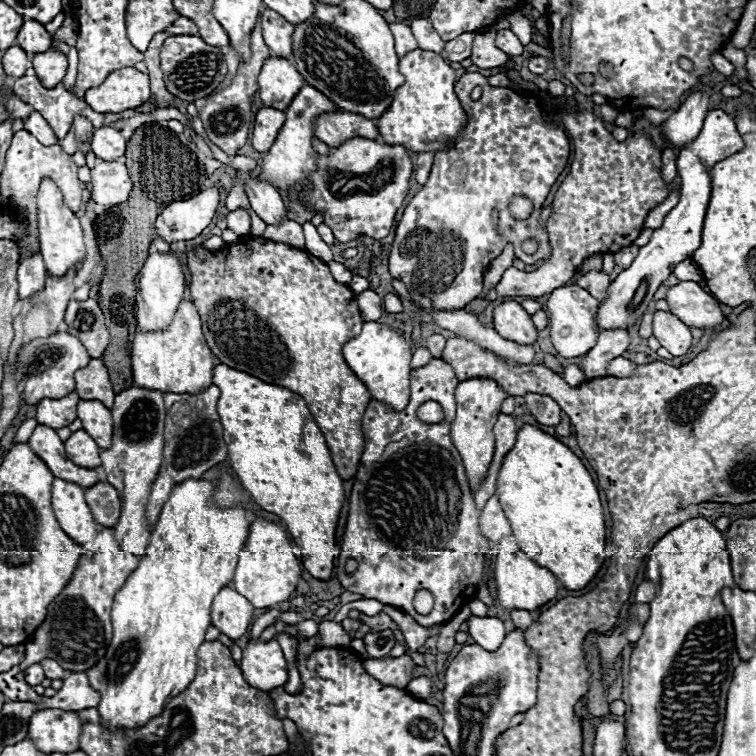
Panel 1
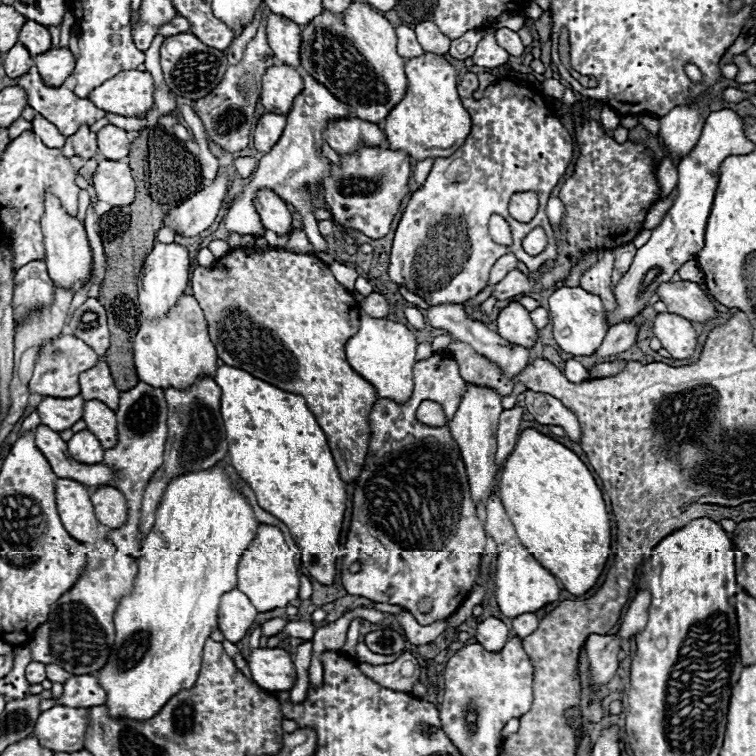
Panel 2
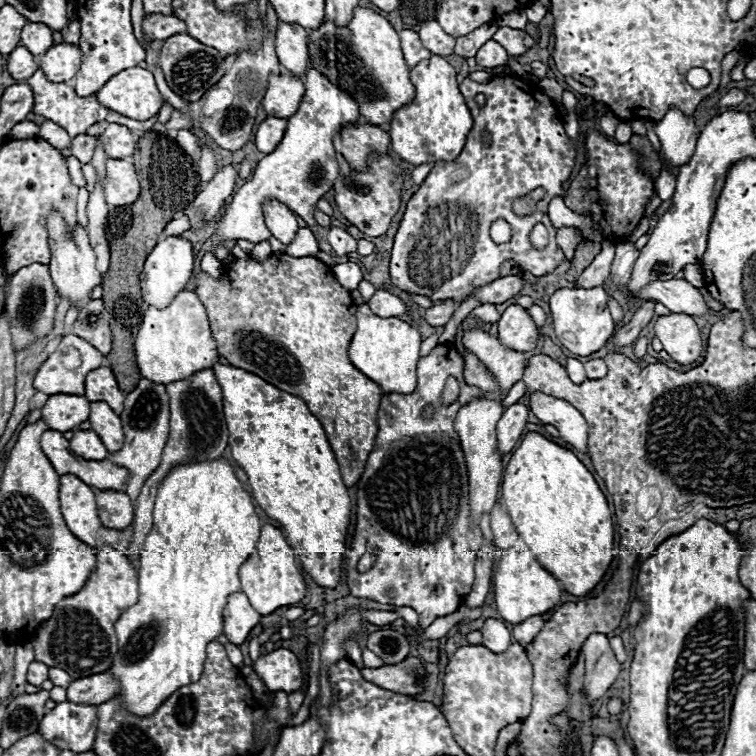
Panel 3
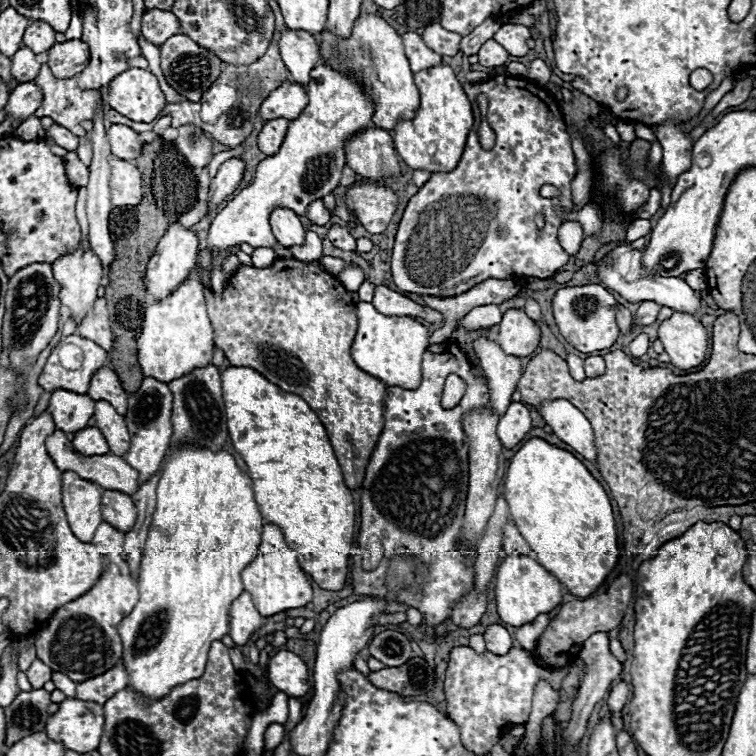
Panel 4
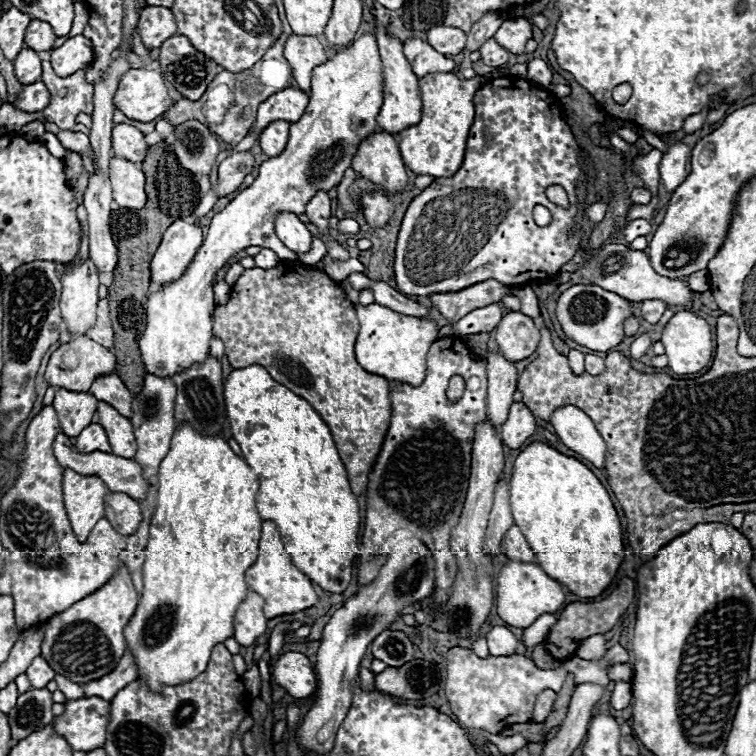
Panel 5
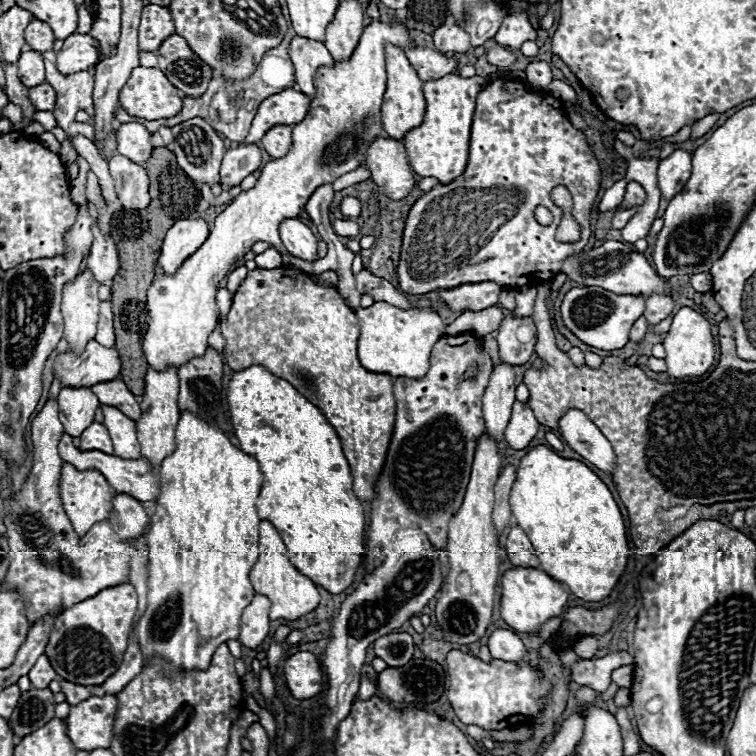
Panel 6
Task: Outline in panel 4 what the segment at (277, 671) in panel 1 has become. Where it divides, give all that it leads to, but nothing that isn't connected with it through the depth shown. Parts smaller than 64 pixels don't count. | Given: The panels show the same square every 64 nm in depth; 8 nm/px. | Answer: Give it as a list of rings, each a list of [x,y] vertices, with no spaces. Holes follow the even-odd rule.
[[[280,650],[268,662],[264,674],[280,692],[286,692],[288,696],[300,698],[308,694],[312,688],[312,680],[310,680],[306,662],[298,654],[288,652],[288,650]]]

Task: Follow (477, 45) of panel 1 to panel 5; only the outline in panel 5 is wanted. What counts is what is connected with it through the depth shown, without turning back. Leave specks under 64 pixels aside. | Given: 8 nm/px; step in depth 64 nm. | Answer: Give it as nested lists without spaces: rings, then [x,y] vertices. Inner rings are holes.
[[[494,38],[486,40],[484,46],[480,48],[482,52],[482,62],[488,66],[504,66],[510,60],[510,52],[506,48],[502,48]]]

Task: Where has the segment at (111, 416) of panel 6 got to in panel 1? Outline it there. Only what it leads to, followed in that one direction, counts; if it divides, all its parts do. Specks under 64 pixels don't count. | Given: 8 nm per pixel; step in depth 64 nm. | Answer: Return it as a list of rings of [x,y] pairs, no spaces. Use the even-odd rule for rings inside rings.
[[[80,400],[78,418],[84,424],[84,430],[94,436],[100,448],[110,448],[112,444],[112,412],[98,400]]]

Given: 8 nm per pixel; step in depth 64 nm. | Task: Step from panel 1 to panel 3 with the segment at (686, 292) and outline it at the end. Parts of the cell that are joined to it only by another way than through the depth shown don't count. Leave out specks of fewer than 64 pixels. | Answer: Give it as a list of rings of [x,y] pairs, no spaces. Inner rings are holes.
[[[680,278],[650,282],[638,292],[638,298],[662,302],[670,312],[678,312],[678,314],[702,316],[708,312],[708,306],[700,290]]]

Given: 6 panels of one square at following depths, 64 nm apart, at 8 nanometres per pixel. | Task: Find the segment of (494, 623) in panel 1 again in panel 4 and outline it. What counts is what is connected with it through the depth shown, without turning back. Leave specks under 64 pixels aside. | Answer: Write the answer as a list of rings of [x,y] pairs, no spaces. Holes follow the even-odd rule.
[[[490,624],[484,632],[484,638],[486,638],[486,648],[488,652],[496,654],[496,656],[502,656],[502,654],[508,654],[510,648],[514,646],[514,640],[510,636],[510,632],[500,626],[500,624]]]

